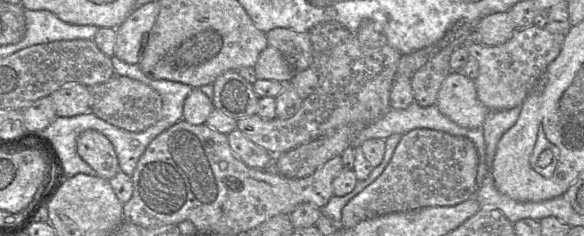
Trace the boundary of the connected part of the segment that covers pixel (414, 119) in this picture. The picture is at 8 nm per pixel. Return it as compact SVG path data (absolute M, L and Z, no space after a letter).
M414 101L406 109L390 109L390 111L388 111L385 114L385 116L383 116L380 120L366 126L363 130L361 130L356 135L355 142L351 147L361 146L361 144L368 139L380 138L385 140L392 134L398 133L400 135L404 135L407 132L418 128L433 129L436 131L446 132L451 135L464 136L470 139L474 143L479 156L478 171L476 176L477 188L482 184L487 173L486 144L485 144L482 128L469 129L458 125L457 123L453 122L451 119L443 115L439 111L436 104L431 105L429 107L421 107Z

